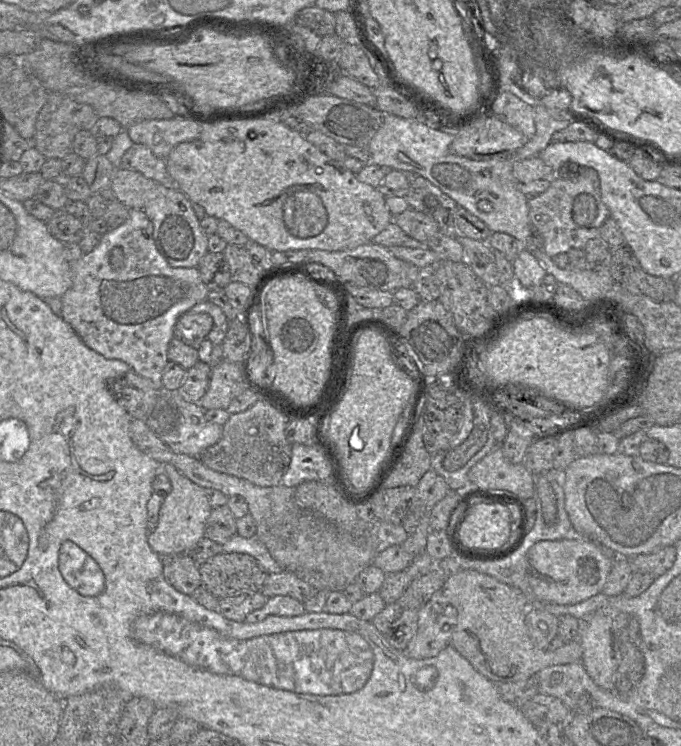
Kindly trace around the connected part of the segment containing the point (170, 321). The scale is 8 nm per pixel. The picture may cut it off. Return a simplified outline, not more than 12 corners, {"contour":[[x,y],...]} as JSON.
{"contour":[[143,209],[70,263],[63,320],[162,391],[198,268]]}

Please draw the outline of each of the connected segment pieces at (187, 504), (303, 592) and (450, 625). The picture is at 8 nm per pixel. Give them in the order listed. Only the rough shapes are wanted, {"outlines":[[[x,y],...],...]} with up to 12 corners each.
{"outlines":[[[173,465],[150,548],[191,550],[212,511],[205,490]],[[295,572],[268,574],[261,593],[303,603],[312,587]],[[460,569],[402,651],[452,646],[493,683],[582,662],[536,647],[520,589]]]}

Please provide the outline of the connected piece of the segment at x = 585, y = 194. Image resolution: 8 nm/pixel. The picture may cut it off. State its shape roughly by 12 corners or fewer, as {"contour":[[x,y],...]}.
{"contour":[[580,168],[529,197],[550,258],[584,249],[610,217]]}

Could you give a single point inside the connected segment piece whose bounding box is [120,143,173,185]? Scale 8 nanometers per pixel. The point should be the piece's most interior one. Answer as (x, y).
(139, 158)

